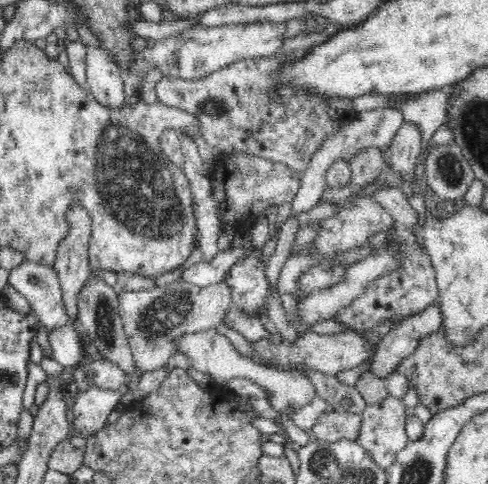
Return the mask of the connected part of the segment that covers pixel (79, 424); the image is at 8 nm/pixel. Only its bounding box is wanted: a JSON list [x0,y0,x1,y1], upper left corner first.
[72,387,121,438]

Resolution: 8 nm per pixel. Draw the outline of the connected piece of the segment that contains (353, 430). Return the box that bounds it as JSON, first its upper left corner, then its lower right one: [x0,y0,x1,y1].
[312,410,362,442]

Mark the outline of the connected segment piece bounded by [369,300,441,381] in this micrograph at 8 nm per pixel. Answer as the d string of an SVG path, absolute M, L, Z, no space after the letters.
M436 300L426 310L408 316L382 337L369 368L378 378L386 381L390 374L396 372L400 362L418 348L418 342L424 336L430 336L440 328L441 312L439 301Z

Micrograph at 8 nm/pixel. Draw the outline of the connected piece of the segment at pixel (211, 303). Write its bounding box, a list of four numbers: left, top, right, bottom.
[118,280,233,372]

